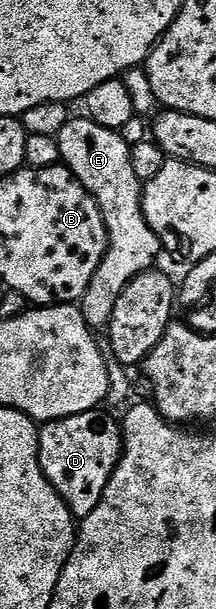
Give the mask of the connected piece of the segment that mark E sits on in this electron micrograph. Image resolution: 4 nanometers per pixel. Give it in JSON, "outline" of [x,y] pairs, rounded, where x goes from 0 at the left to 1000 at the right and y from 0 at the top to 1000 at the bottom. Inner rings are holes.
{"outline":[[[333,192],[269,227],[292,273],[324,276],[352,296],[444,325],[491,363],[500,407],[472,422],[472,435],[454,435],[454,448],[435,448],[435,461],[417,461],[417,475],[398,475],[361,499],[412,537],[481,540],[528,521],[528,501],[546,501],[565,475],[662,445],[708,443],[718,432],[704,430],[750,419],[741,392],[667,355],[657,302],[602,271],[611,245],[565,232],[551,215],[491,212],[403,192]]]}

